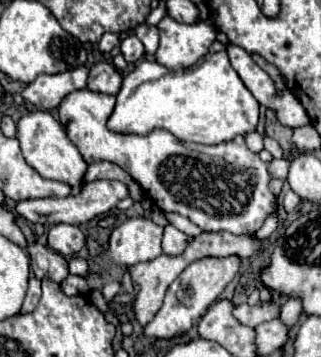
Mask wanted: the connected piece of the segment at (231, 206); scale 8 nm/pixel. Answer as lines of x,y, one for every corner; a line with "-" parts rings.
90,89
68,93
58,107
60,123
64,125
68,139
78,147
84,161
86,163
112,161
120,165
124,171
132,175
132,179
142,187
142,191
154,203
158,203
158,207
164,213
180,213
188,217
190,221
194,221
202,231
230,231
236,235
258,231
264,219
274,213
274,207
272,207
274,197
268,189
266,163
256,153
250,153
242,137
222,145
209,146
180,141
166,129
154,129
148,135
124,135
124,133
110,131
106,127
108,115
112,111
114,111
114,95
94,93

